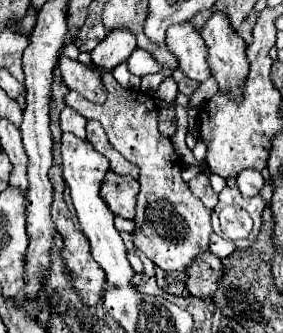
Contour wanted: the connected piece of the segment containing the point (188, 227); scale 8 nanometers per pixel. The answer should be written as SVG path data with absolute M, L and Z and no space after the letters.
M110 74L102 76L102 82L108 92L104 104L88 102L74 92L68 92L64 100L84 118L98 120L114 150L140 168L140 194L134 216L136 228L132 232L134 246L162 270L186 270L200 252L208 250L208 240L212 234L212 210L208 208L216 206L218 194L212 190L208 176L196 176L188 184L182 180L182 160L172 142L158 134L158 104L150 94L120 86Z

